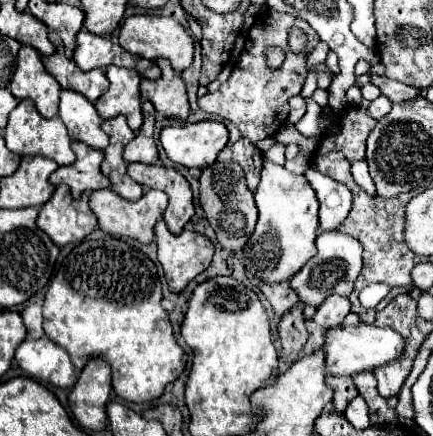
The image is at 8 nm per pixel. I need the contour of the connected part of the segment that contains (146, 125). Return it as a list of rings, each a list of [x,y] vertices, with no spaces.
[[[143,101],[143,125],[137,131],[135,139],[125,147],[125,161],[133,163],[157,163],[157,145],[153,139],[153,125],[155,125],[155,107],[151,101]]]

